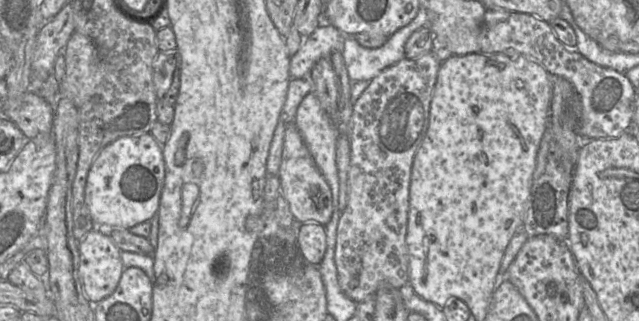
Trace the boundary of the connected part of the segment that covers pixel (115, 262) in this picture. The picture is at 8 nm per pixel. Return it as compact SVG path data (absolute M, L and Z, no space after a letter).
M91 229L79 242L79 275L92 304L110 296L125 269L121 250L110 235Z

